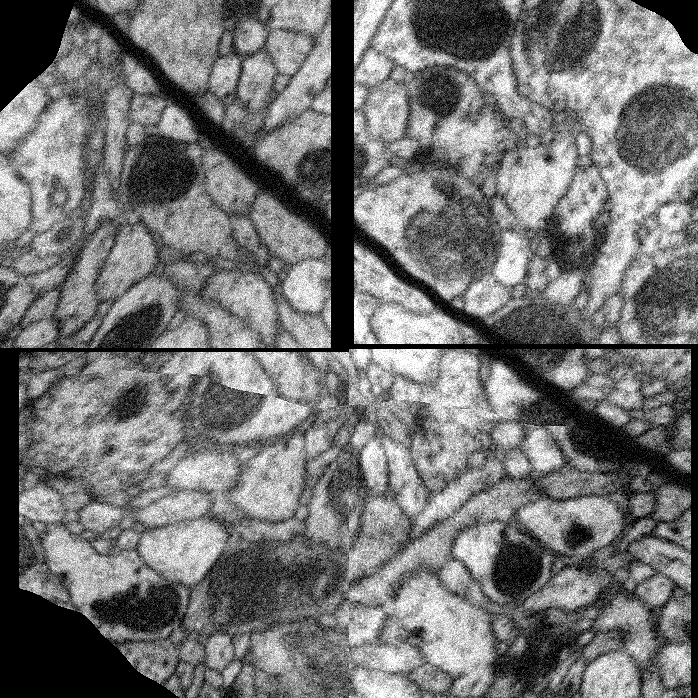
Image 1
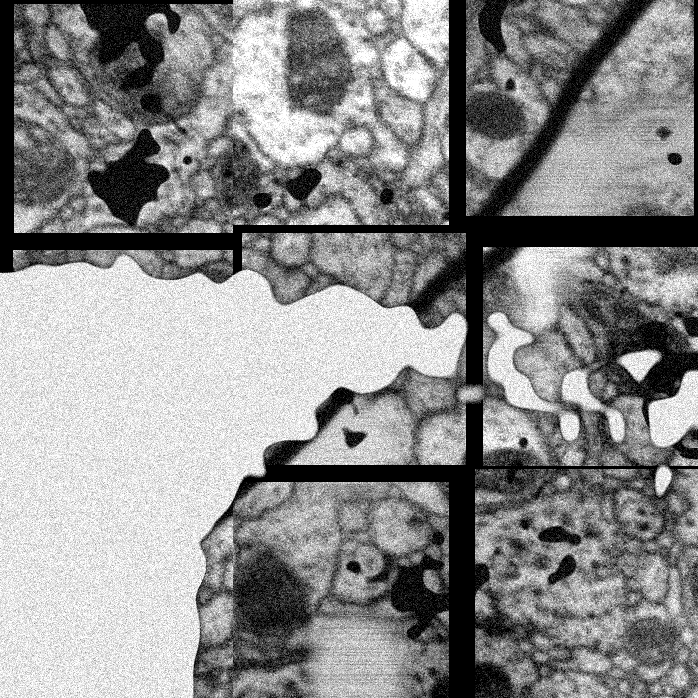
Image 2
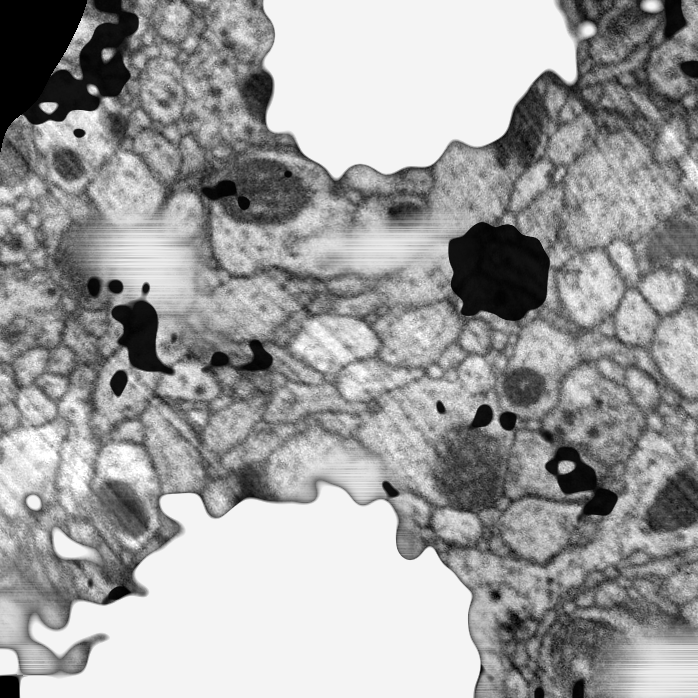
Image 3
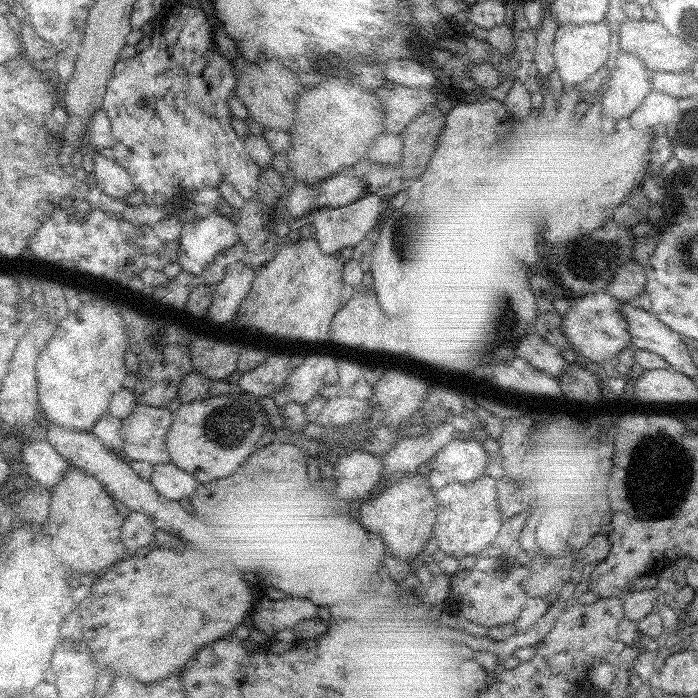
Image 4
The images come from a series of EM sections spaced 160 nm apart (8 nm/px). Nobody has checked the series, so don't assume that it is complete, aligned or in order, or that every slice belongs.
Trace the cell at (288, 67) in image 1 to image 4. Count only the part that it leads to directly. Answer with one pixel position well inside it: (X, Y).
(145, 432)

